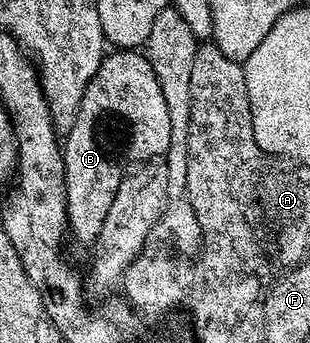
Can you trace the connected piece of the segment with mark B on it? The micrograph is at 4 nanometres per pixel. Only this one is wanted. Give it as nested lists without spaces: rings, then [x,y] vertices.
[[[137,50],[110,51],[101,61],[99,70],[95,70],[83,94],[83,102],[79,102],[79,114],[75,114],[71,130],[63,136],[61,157],[65,163],[67,228],[72,239],[74,236],[81,244],[94,245],[119,184],[131,166],[164,157],[169,151],[170,142],[171,118],[167,114],[167,102],[163,102],[163,90],[159,90],[159,78],[155,78],[155,70],[151,70],[149,57]]]

